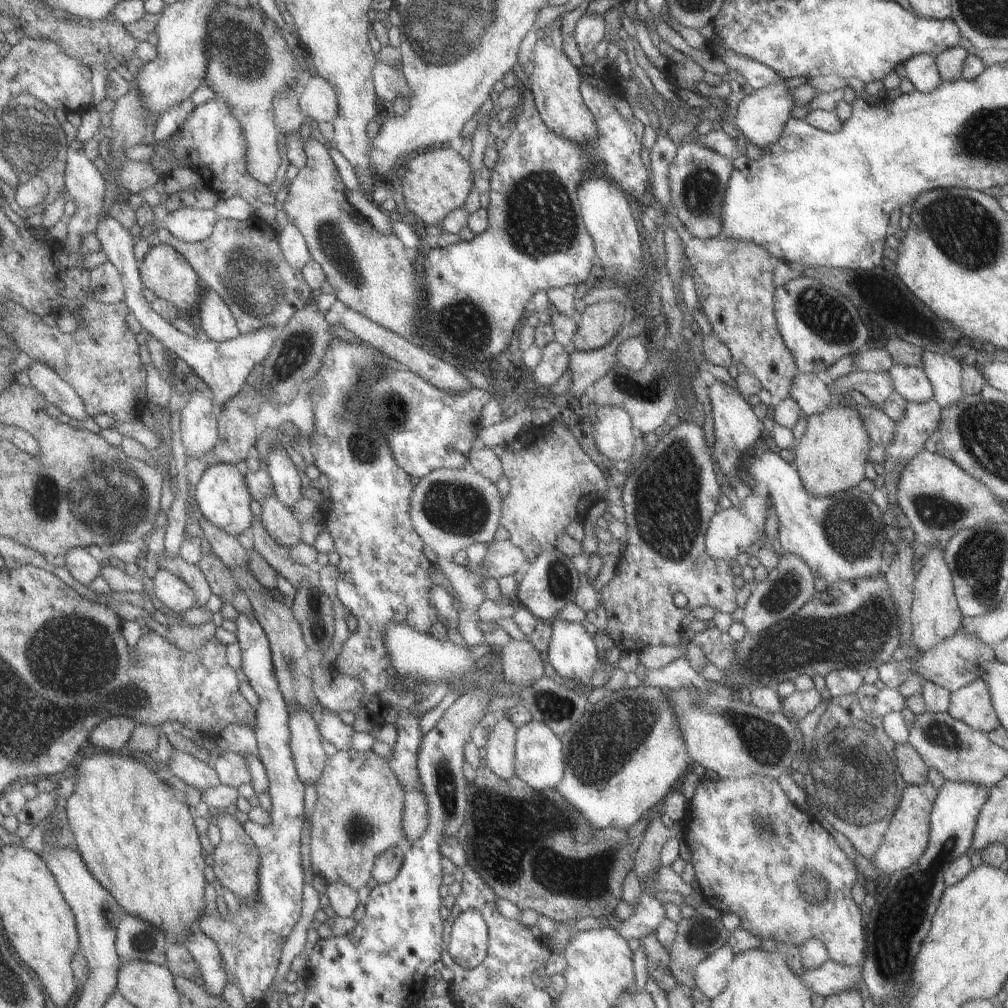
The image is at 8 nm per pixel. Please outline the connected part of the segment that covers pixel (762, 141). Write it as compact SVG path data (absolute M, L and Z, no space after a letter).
M769 84L765 88L752 91L740 101L734 122L747 142L752 142L754 146L763 149L774 144L782 136L785 124L791 117L790 110L794 105L792 91L794 90L784 84Z

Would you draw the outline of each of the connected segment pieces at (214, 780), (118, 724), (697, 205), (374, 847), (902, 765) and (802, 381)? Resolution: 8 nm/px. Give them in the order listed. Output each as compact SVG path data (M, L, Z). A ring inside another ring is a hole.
M173 749L173 752L174 760L167 768L189 786L205 791L223 784L218 771L212 765L186 751Z
M109 717L91 733L90 741L98 750L122 750L138 726L137 720L130 717Z
M698 142L679 145L676 156L668 169L667 181L673 214L699 239L718 237L723 230L721 208L725 190L731 177L733 159L726 158Z
M372 749L368 751L338 750L328 759L325 773L316 786L319 799L311 828L311 862L314 874L324 877L329 885L346 883L356 890L364 886L368 887L374 878L375 864L379 856L398 845L408 847L408 840L405 838L405 808L408 790L400 782L388 759L373 752Z
M908 743L896 744L895 757L899 771L908 785L923 785L927 781L930 768L913 746Z
M800 372L793 379L790 398L798 403L801 412L807 416L824 412L836 400L816 373Z

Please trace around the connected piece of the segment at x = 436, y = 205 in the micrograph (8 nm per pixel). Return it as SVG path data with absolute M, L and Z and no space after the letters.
M450 144L431 149L414 157L403 184L403 194L409 210L426 224L440 226L441 222L458 208L462 208L472 194L472 164L460 151Z

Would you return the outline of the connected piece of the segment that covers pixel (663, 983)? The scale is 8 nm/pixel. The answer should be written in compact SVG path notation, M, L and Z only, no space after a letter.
M655 933L640 937L640 945L644 947L648 958L647 972L650 978L666 993L671 991L677 980L673 978L669 969L669 952L657 940Z

